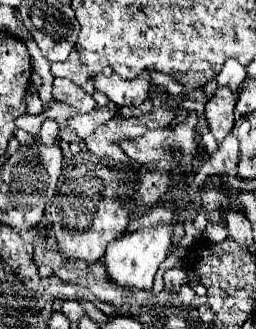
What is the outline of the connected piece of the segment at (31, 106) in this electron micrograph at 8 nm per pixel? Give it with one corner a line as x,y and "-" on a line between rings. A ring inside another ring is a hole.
34,84
28,86
28,92
24,96
24,106
26,106
26,114
40,114
42,112
42,100
36,92
38,88

